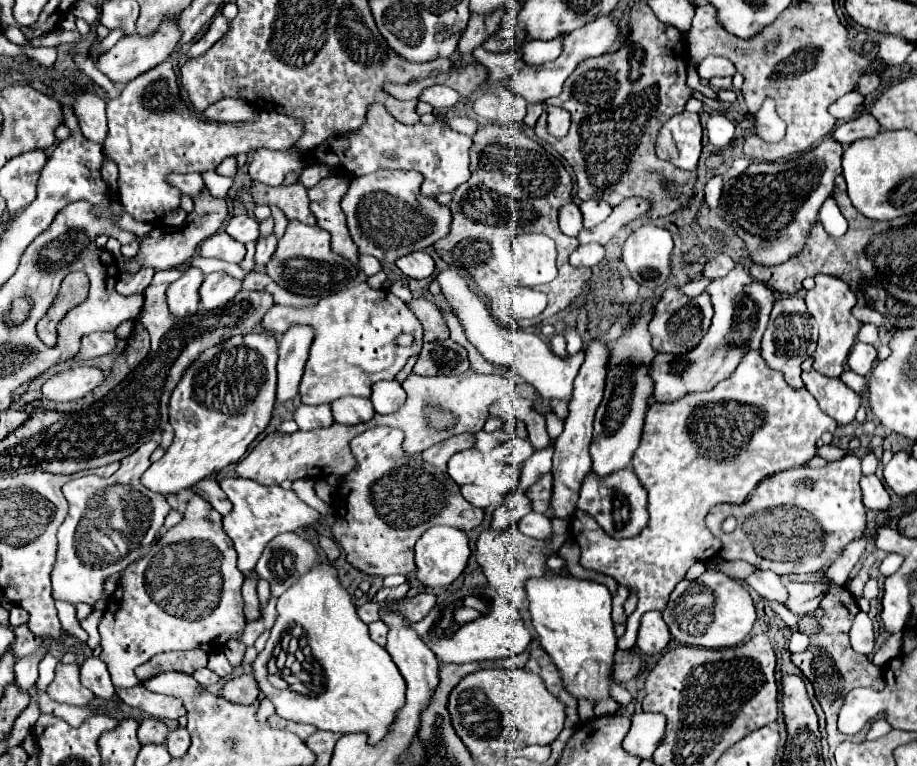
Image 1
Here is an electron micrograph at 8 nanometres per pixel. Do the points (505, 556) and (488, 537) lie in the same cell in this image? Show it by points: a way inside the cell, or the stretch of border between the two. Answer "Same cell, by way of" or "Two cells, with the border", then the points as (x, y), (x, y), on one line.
Same cell, by way of (492, 545)

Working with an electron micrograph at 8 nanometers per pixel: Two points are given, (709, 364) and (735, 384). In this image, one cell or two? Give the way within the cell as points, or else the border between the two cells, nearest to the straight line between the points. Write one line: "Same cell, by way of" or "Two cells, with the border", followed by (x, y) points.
Two cells, with the border (651, 401), (673, 404), (674, 401), (680, 400), (682, 397), (687, 396), (687, 394), (709, 391), (720, 381), (732, 375), (746, 351), (761, 349)

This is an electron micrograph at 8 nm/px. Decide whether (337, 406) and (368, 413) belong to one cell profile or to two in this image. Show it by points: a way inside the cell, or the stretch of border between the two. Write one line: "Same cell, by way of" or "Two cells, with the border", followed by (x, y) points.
Same cell, by way of (357, 405)

